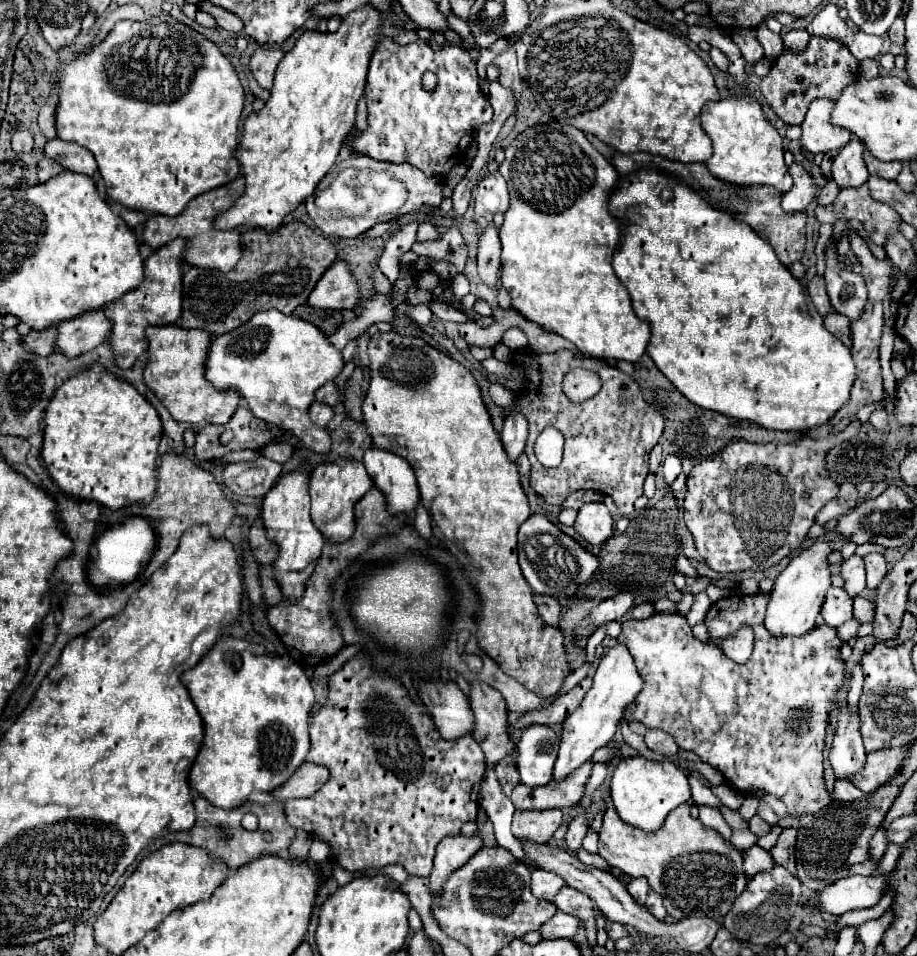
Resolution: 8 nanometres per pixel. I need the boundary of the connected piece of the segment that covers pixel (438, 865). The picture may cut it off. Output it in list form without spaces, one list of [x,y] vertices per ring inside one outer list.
[[[473,834],[473,836],[449,836],[445,840],[441,840],[441,844],[437,846],[437,854],[435,854],[435,862],[433,862],[433,870],[429,876],[429,888],[431,888],[431,896],[433,900],[439,898],[445,882],[449,880],[449,876],[459,870],[463,864],[467,864],[473,856],[473,852],[477,852],[483,846],[481,836]]]

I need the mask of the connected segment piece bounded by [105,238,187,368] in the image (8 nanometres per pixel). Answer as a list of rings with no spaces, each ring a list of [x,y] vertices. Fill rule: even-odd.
[[[175,238],[165,246],[157,248],[145,260],[145,280],[135,290],[129,290],[119,300],[107,304],[105,314],[113,320],[111,344],[117,354],[117,364],[121,368],[131,368],[135,360],[149,348],[145,338],[147,326],[153,324],[175,324],[181,318],[183,302],[183,252],[187,248],[185,238]]]

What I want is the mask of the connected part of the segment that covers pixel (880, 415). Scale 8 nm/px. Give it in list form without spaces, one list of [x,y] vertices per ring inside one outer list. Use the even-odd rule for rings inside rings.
[[[881,410],[881,412],[873,412],[873,416],[869,418],[869,424],[871,424],[877,432],[887,432],[887,428],[889,428],[887,412],[885,412],[885,410]]]

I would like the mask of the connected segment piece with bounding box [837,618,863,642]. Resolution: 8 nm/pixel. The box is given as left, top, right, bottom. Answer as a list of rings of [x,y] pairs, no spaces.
[[[851,618],[849,622],[845,622],[843,626],[839,626],[837,628],[837,632],[839,632],[839,636],[841,636],[841,640],[843,642],[847,642],[847,640],[851,640],[851,638],[855,638],[857,636],[857,632],[859,632],[859,628],[863,626],[863,622],[861,620],[857,620],[857,618]]]

